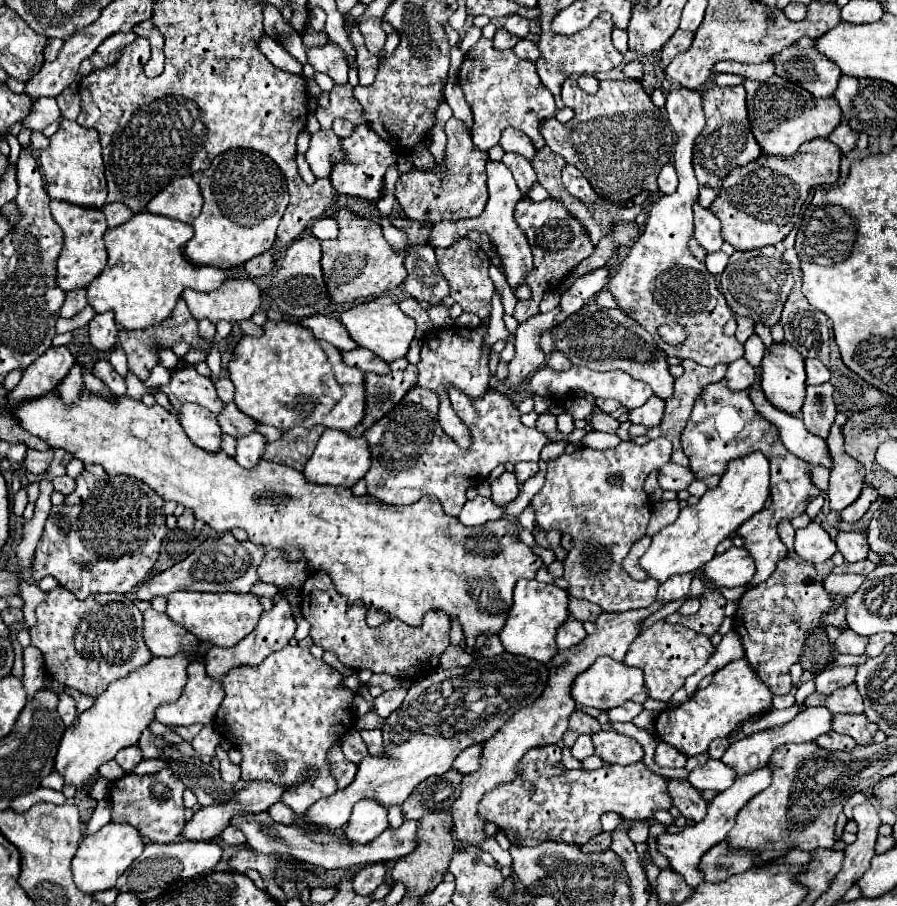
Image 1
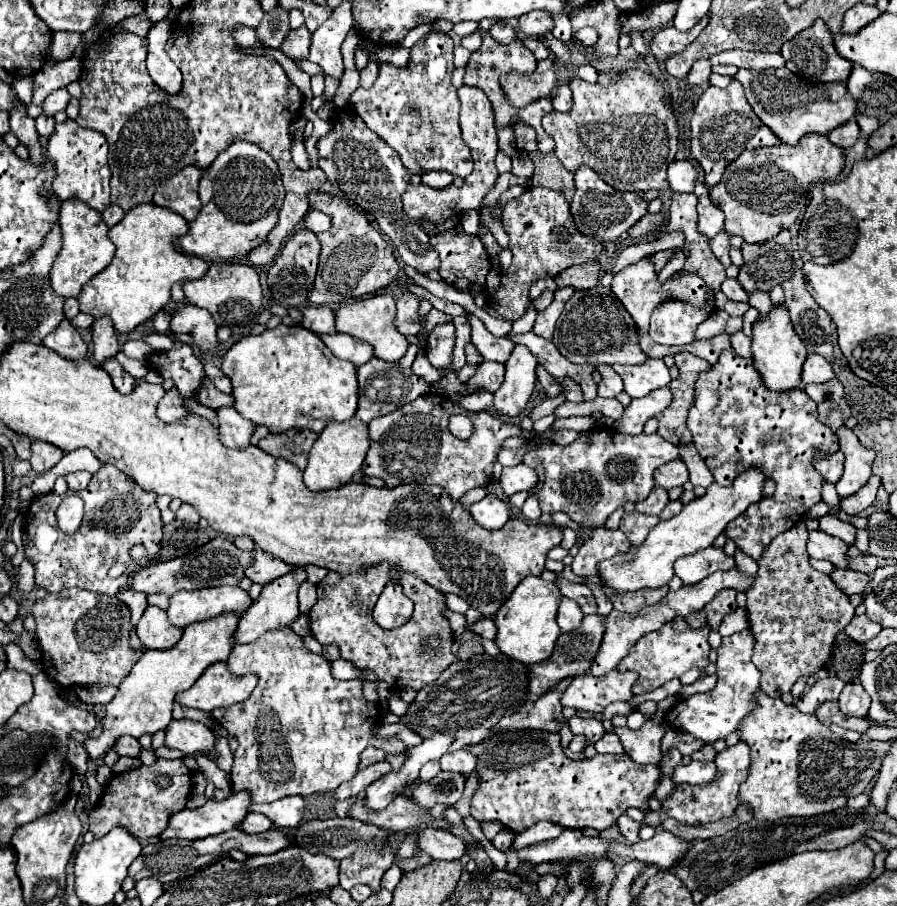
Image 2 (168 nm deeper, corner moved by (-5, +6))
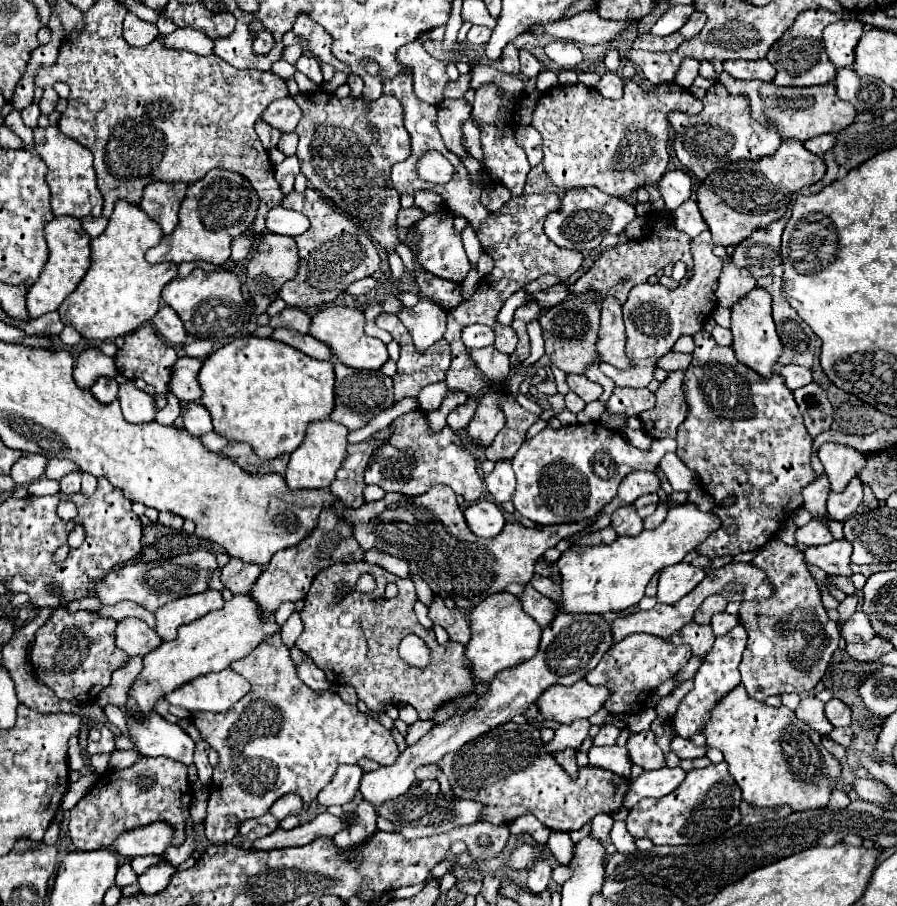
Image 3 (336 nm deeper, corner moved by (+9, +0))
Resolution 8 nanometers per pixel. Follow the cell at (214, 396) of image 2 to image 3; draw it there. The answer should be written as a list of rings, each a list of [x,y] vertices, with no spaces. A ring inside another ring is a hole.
[[[182,356],[174,366],[174,378],[170,380],[170,390],[182,402],[198,402],[202,396],[202,386],[198,382],[198,372],[202,368],[202,360]]]

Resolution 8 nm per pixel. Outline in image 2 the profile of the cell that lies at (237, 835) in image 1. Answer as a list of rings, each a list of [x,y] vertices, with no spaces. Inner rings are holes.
[[[248,814],[242,822],[242,830],[248,832],[248,834],[260,834],[260,832],[266,832],[268,828],[272,828],[272,820],[264,814]]]

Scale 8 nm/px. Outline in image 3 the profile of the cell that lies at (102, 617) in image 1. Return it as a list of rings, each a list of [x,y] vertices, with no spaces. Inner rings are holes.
[[[62,602],[52,610],[52,616],[36,632],[30,662],[42,684],[46,684],[58,698],[92,702],[110,684],[110,676],[126,662],[126,652],[116,646],[114,630],[116,620],[102,618],[90,610],[68,610],[68,602]]]

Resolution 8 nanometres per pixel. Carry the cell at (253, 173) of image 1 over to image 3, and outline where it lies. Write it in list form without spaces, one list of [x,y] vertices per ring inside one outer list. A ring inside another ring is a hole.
[[[214,168],[210,170],[202,180],[188,184],[186,198],[180,206],[180,222],[176,230],[162,238],[162,242],[146,252],[148,262],[210,262],[214,266],[226,264],[230,258],[230,246],[234,238],[242,236],[246,230],[250,230],[250,224],[254,222],[258,214],[260,198],[250,186],[250,182],[232,170]]]

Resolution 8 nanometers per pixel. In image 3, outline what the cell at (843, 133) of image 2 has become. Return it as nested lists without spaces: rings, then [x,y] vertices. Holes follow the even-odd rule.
[[[822,134],[822,136],[818,136],[818,138],[812,138],[812,140],[804,142],[804,146],[806,146],[810,152],[818,154],[818,156],[822,156],[822,154],[828,152],[828,150],[832,150],[834,144],[836,144],[836,136],[834,136],[834,134]]]

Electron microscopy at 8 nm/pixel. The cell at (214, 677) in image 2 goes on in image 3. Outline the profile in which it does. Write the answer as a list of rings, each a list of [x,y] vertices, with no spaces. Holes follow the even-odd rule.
[[[230,668],[200,676],[190,684],[184,684],[174,694],[166,696],[166,700],[174,706],[186,708],[188,712],[226,712],[232,708],[246,692],[250,690],[250,682]]]

